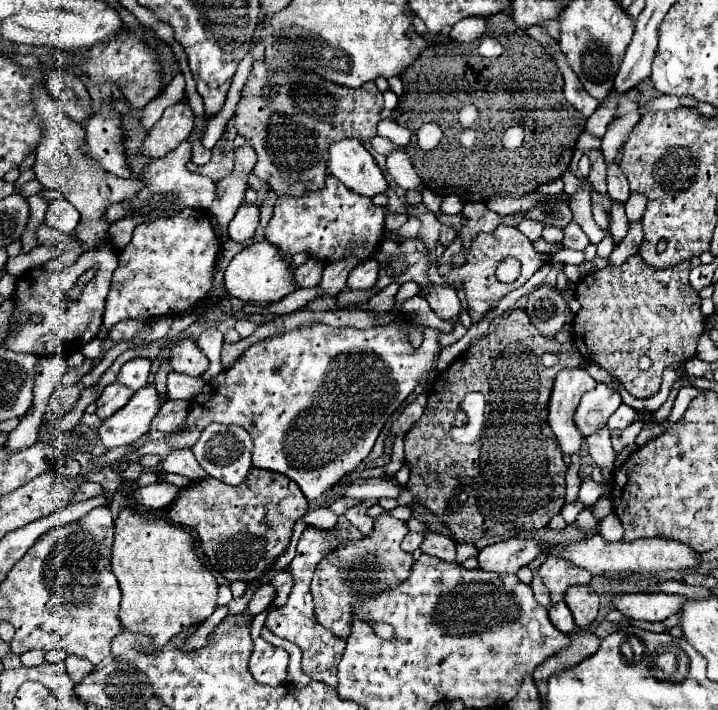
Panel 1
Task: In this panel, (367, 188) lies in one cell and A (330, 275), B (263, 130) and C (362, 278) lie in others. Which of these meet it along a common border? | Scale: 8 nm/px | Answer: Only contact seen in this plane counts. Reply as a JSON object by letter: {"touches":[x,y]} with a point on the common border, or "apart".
{"A":"apart","B":{"touches":[334,141]},"C":"apart"}

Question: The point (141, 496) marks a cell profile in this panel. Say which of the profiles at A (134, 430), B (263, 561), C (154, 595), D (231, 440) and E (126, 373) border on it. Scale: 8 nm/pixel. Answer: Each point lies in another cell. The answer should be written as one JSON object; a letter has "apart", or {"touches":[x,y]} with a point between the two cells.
{"A":"apart","B":{"touches":[171,502]},"C":{"touches":[152,510]},"D":"apart","E":"apart"}

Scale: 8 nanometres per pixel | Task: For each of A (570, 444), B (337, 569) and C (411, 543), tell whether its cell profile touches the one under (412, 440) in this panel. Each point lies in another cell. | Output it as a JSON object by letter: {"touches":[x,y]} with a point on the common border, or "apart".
{"A":{"touches":[547,407]},"B":"apart","C":"apart"}

